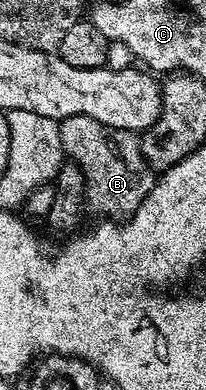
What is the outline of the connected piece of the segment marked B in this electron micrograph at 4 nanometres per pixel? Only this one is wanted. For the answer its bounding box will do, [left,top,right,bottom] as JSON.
[59,115,155,219]

